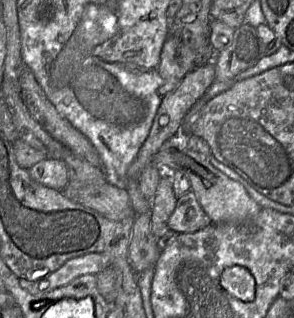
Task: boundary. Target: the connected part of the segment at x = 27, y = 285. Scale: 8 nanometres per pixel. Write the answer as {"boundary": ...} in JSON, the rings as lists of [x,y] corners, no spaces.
{"boundary":[[[89,253],[66,261],[56,271],[37,279],[19,278],[20,286],[27,292],[45,294],[58,287],[67,285],[72,280],[87,274],[97,275],[110,267],[107,254]]]}

